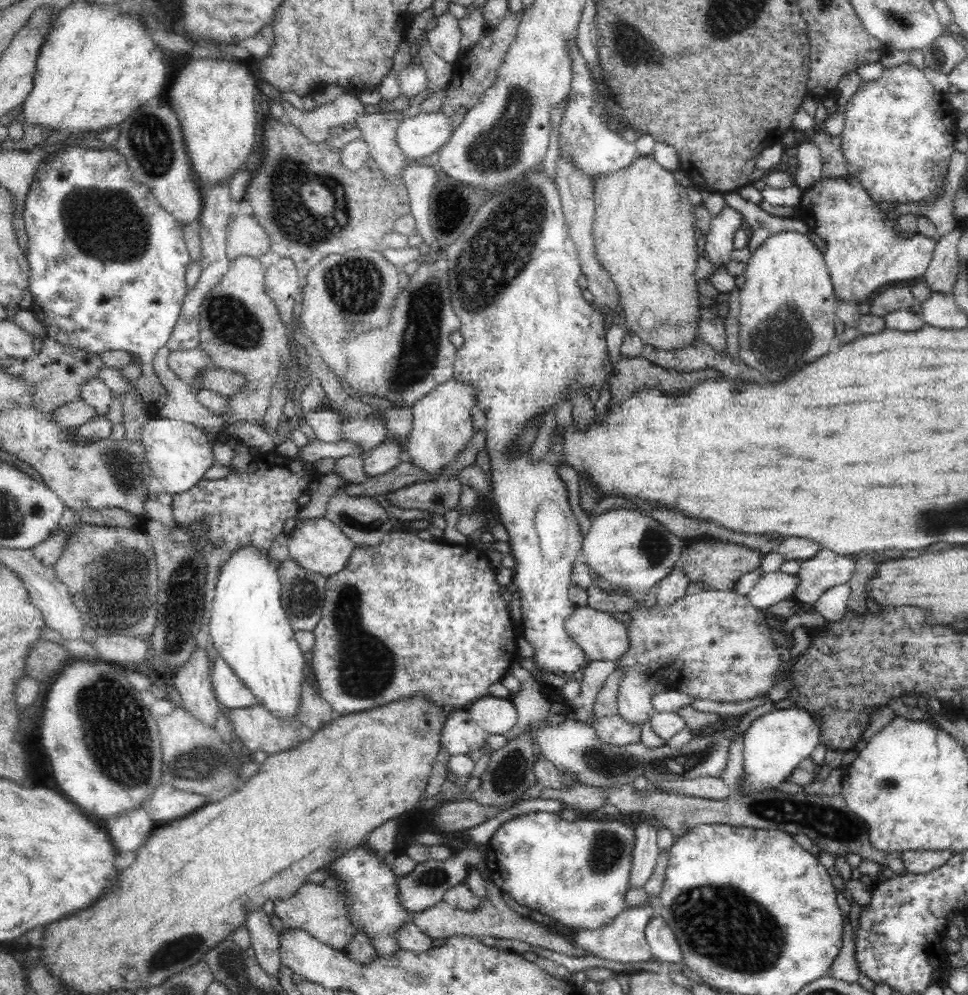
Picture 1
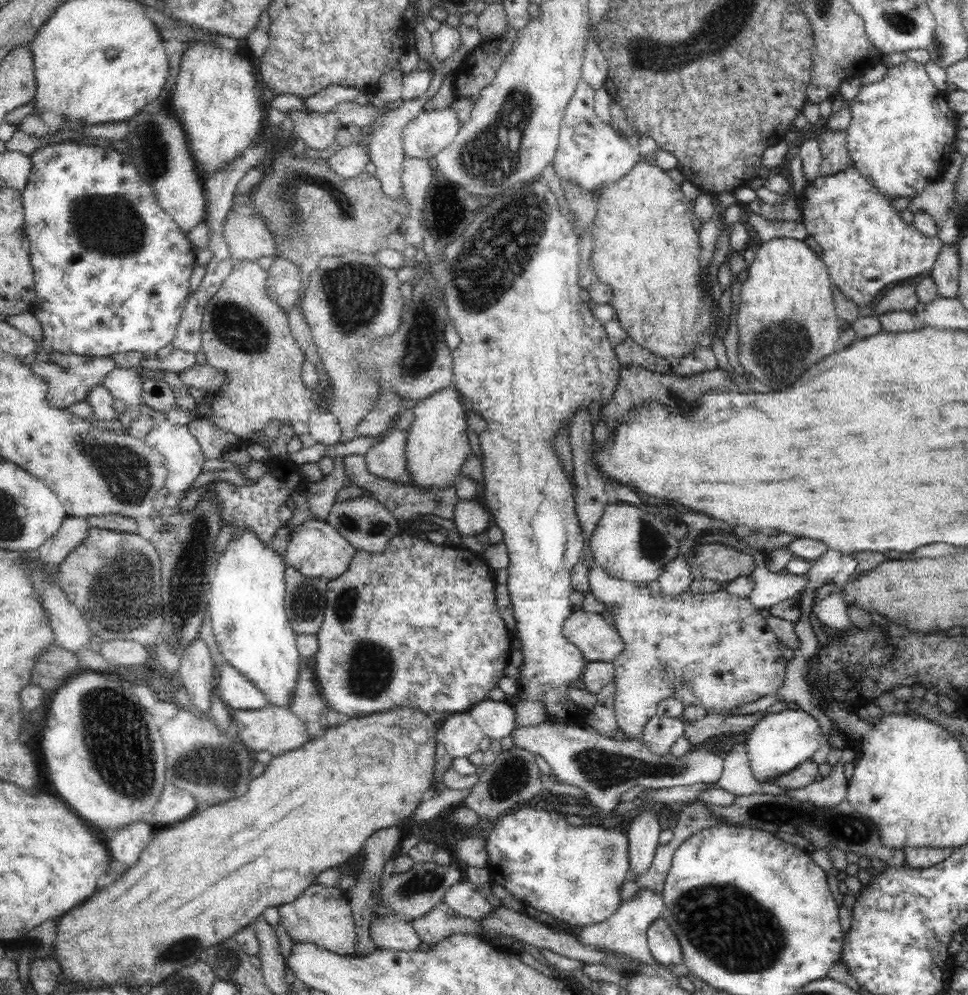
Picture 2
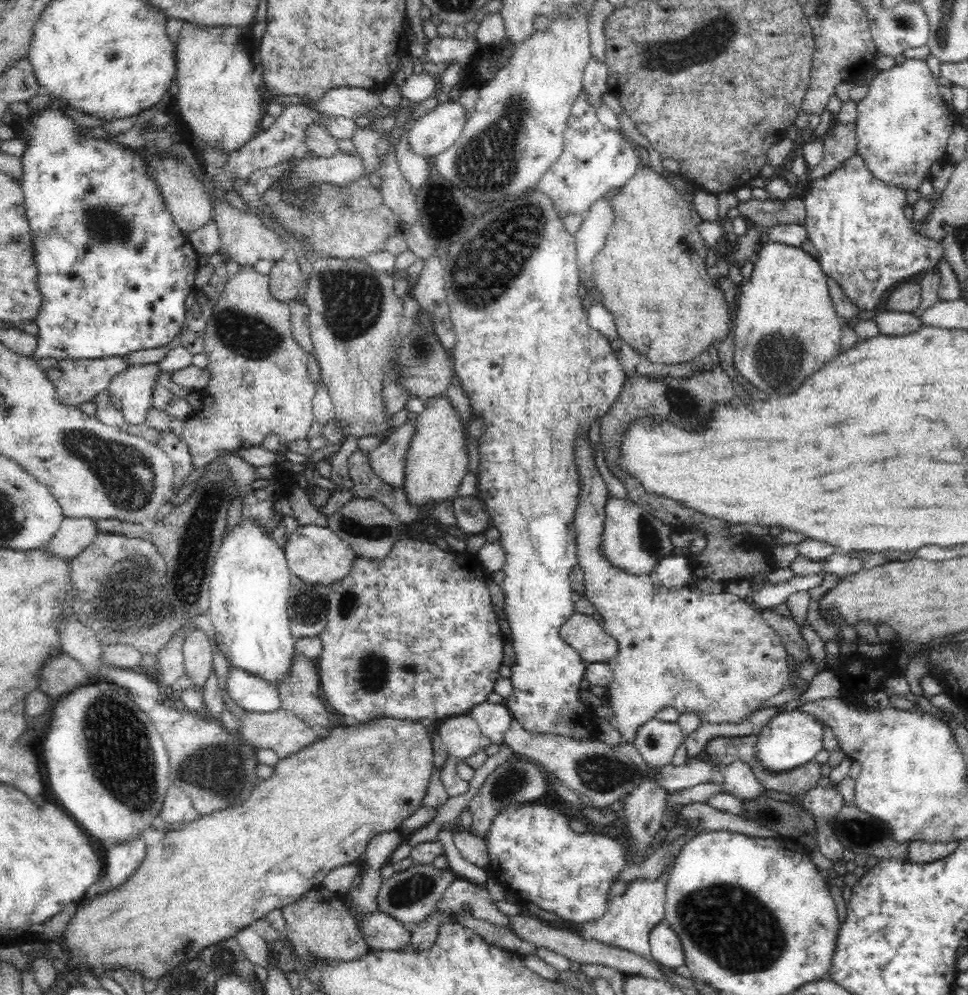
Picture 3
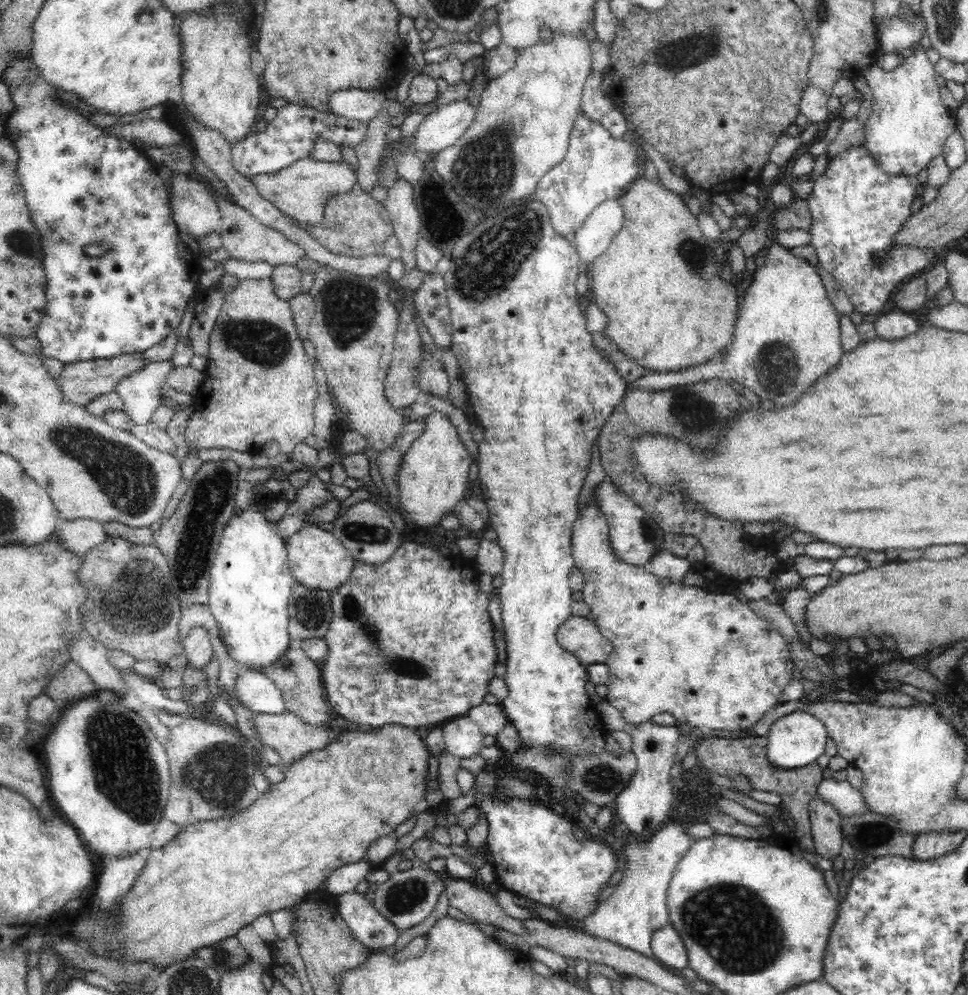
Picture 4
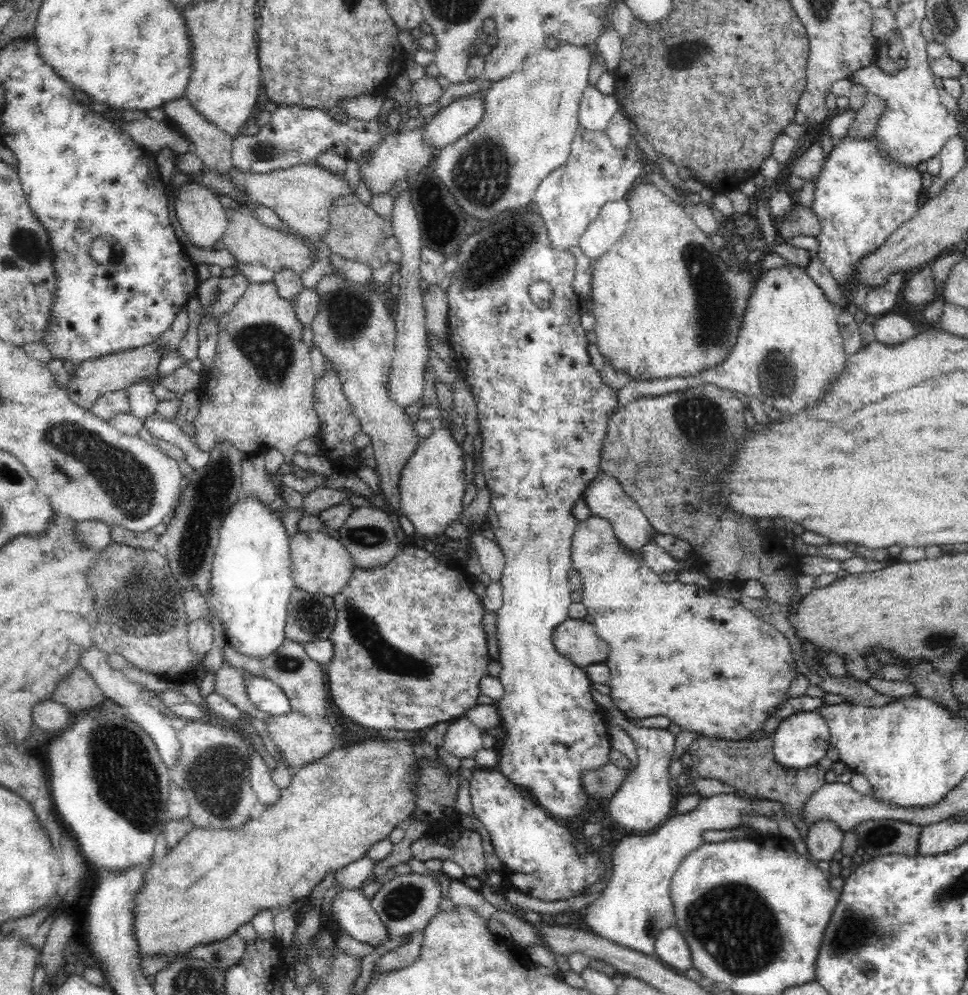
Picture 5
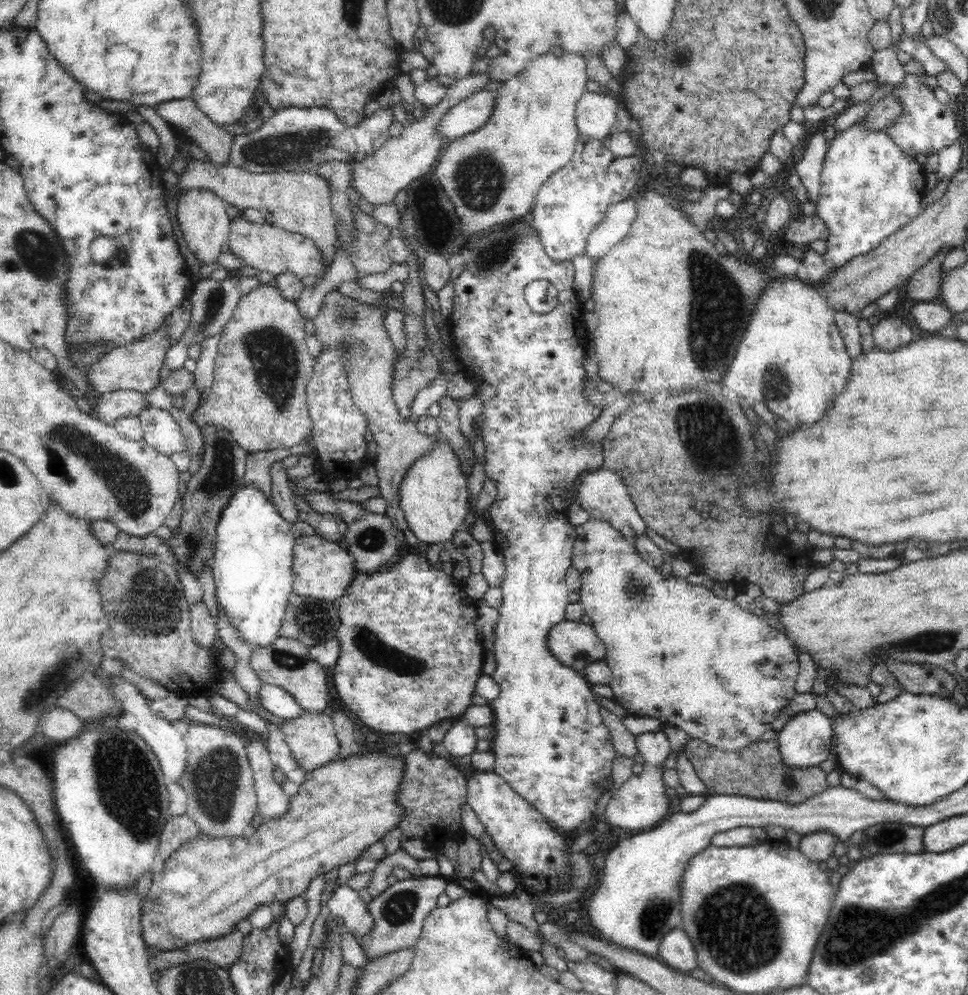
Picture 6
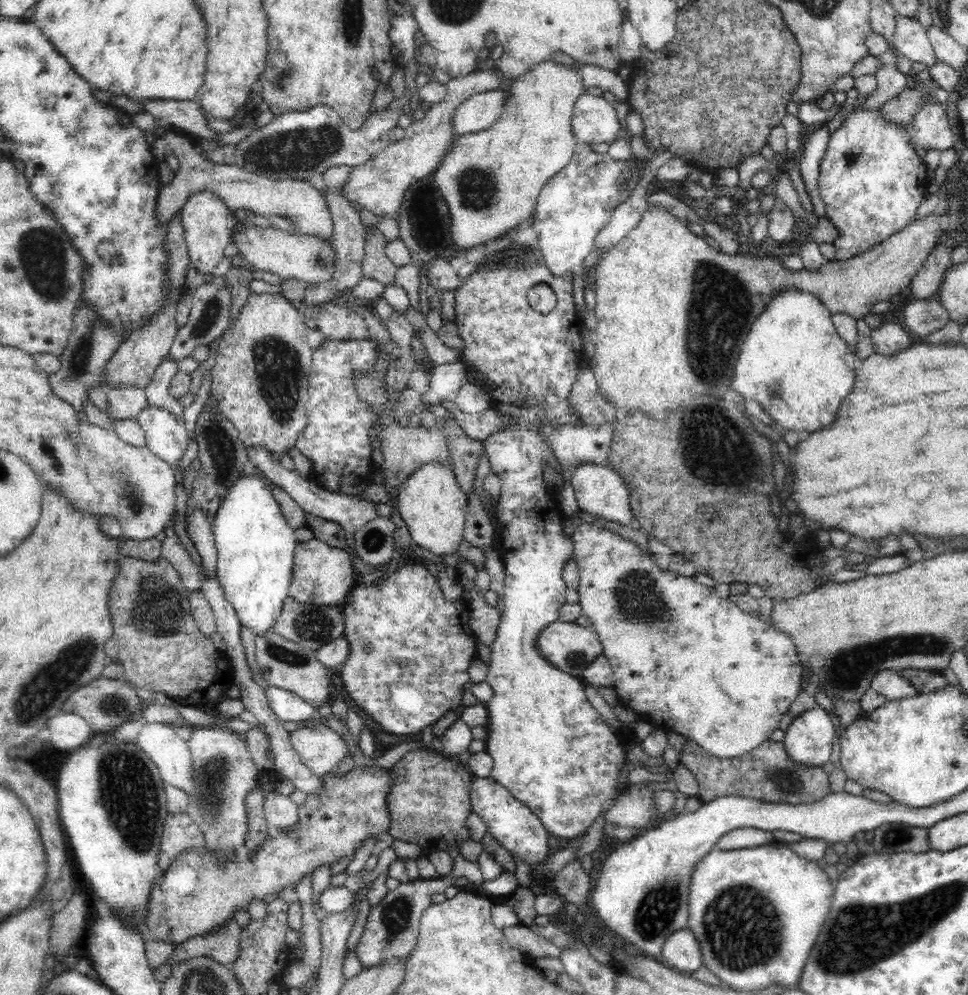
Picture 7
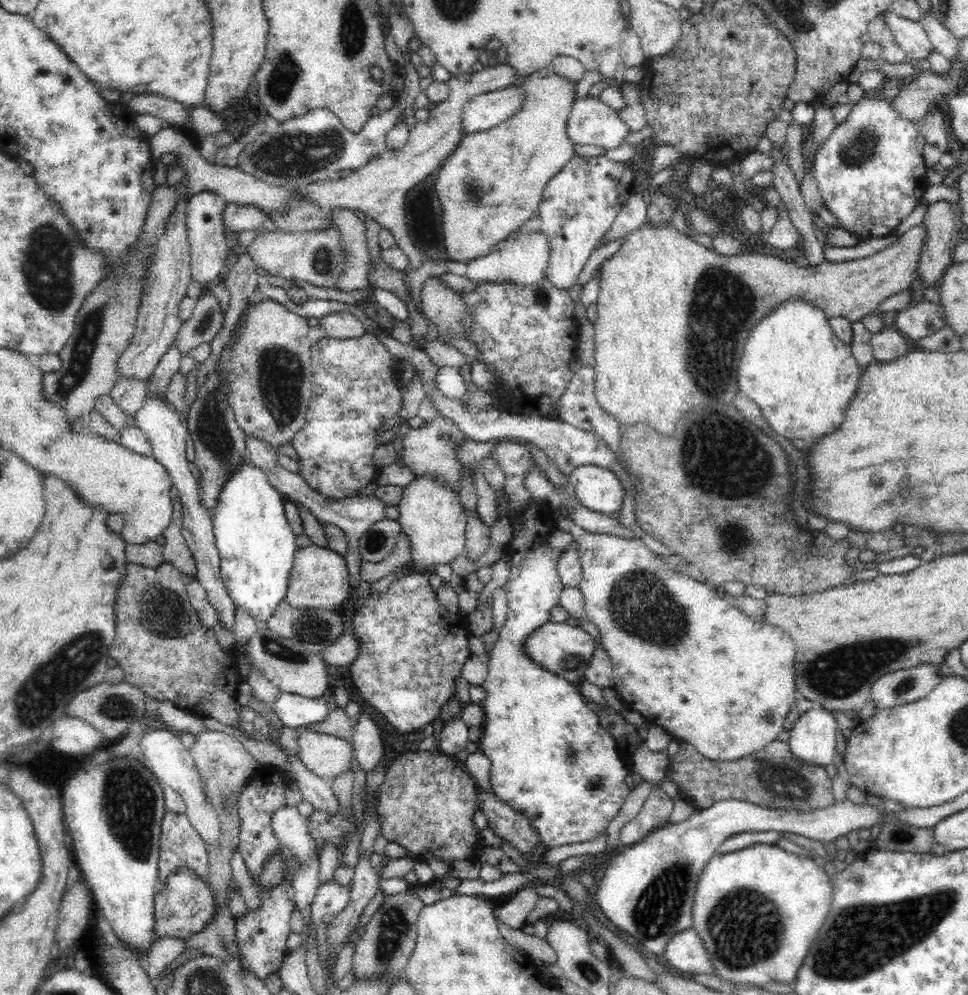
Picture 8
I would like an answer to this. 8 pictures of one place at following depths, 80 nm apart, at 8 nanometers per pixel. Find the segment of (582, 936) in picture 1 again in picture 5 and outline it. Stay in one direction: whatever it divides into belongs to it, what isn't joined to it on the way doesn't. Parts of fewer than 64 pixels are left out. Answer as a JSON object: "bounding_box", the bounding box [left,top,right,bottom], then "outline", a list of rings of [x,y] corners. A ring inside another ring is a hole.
{"bounding_box":[586,793,791,958],"outline":[[[719,793],[706,797],[693,811],[666,820],[647,836],[624,838],[612,853],[610,883],[601,896],[586,908],[586,924],[602,938],[655,958],[656,938],[676,924],[676,911],[670,897],[672,878],[684,858],[706,843],[703,832],[736,829],[748,817],[773,819],[778,815],[791,820],[778,801],[750,800],[734,793]]]}

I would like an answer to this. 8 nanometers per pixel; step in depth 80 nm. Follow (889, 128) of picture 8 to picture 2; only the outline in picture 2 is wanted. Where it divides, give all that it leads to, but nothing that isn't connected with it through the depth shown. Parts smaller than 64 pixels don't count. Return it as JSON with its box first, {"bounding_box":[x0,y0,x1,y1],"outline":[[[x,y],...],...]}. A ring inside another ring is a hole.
{"bounding_box":[799,164,943,306],"outline":[[[854,164],[840,173],[816,177],[803,189],[799,198],[807,234],[814,237],[814,241],[822,249],[820,257],[832,283],[842,291],[846,298],[858,306],[870,306],[874,296],[894,282],[914,278],[922,272],[930,272],[943,249],[943,242],[938,236],[926,236],[913,224],[904,222],[901,211],[897,211],[891,203],[893,199],[884,195],[882,191],[875,190],[875,185],[871,183],[871,180],[862,176]],[[866,266],[878,268],[880,278],[866,278],[864,276]]]}

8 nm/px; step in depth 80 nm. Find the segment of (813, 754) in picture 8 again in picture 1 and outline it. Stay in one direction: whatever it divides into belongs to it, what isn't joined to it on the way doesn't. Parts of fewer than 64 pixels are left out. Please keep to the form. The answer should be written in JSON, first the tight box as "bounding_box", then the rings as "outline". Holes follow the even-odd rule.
{"bounding_box":[740,706,821,794],"outline":[[[787,706],[759,715],[752,721],[743,738],[744,772],[740,793],[751,794],[778,786],[795,773],[797,766],[810,758],[821,743],[821,734],[816,719],[806,709]]]}

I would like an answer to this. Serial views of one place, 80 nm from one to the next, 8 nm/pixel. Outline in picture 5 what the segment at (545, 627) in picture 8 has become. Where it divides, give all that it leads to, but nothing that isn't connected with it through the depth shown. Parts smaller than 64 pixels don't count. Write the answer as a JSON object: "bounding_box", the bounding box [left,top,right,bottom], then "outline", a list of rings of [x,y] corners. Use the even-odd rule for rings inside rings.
{"bounding_box":[551,617,609,670],"outline":[[[568,617],[554,628],[551,639],[560,656],[583,670],[591,664],[604,663],[609,656],[608,644],[596,636],[594,625],[583,619]]]}

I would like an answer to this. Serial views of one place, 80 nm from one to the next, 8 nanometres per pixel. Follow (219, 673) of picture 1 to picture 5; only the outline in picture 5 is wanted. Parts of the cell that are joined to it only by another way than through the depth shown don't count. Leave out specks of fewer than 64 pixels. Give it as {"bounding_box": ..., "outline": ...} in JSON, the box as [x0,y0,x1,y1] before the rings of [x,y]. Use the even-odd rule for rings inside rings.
{"bounding_box":[245,677,292,717],"outline":[[[252,677],[245,687],[250,700],[258,710],[267,712],[272,717],[292,712],[287,694],[274,682],[262,677]]]}

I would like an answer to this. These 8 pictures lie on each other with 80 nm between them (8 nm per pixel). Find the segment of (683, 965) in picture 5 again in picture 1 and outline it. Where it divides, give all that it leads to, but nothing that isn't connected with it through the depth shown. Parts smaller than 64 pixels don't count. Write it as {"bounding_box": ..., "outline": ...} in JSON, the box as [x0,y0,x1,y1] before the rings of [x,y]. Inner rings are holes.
{"bounding_box":[645,916,683,964],"outline":[[[660,916],[653,918],[646,926],[645,937],[654,959],[672,964],[682,962],[683,954],[677,938]]]}

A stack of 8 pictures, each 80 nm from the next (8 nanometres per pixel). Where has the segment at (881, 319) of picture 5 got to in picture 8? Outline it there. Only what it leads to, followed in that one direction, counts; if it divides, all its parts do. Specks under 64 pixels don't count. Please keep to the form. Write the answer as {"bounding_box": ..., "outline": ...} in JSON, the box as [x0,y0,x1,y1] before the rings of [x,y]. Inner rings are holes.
{"bounding_box":[871,327,912,364],"outline":[[[892,327],[882,328],[879,333],[873,334],[871,338],[871,347],[873,350],[873,357],[876,364],[888,364],[895,361],[897,358],[904,356],[910,351],[912,343],[908,342],[904,335],[896,331]]]}

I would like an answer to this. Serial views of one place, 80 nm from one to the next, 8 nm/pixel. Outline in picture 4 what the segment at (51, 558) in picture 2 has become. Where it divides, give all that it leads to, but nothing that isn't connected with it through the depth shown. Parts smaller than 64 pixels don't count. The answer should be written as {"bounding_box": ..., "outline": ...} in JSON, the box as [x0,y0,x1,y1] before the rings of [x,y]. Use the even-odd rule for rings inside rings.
{"bounding_box":[56,519,108,557],"outline":[[[78,519],[75,521],[64,520],[61,525],[58,524],[56,533],[59,542],[61,542],[61,546],[82,557],[91,548],[102,544],[108,538],[103,523],[95,521],[94,519]]]}

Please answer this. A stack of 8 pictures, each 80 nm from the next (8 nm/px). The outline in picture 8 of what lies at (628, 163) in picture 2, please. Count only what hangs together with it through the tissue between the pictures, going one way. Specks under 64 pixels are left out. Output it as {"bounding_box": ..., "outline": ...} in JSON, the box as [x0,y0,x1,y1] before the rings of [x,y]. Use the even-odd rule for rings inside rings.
{"bounding_box":[538,155,633,292],"outline":[[[574,155],[565,168],[549,180],[542,193],[538,215],[542,218],[539,230],[548,237],[551,248],[545,276],[554,288],[569,292],[577,283],[592,251],[602,243],[616,215],[631,196],[633,170],[633,164],[614,162],[606,155]]]}

